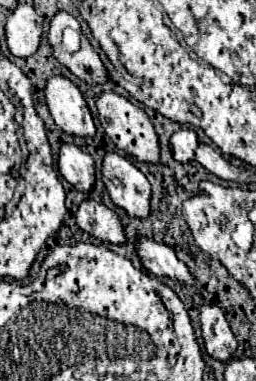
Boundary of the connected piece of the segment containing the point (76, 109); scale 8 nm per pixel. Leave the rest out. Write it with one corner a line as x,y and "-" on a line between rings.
52,77
44,87
46,105
56,125
70,135
94,137
96,125
80,89
66,77

